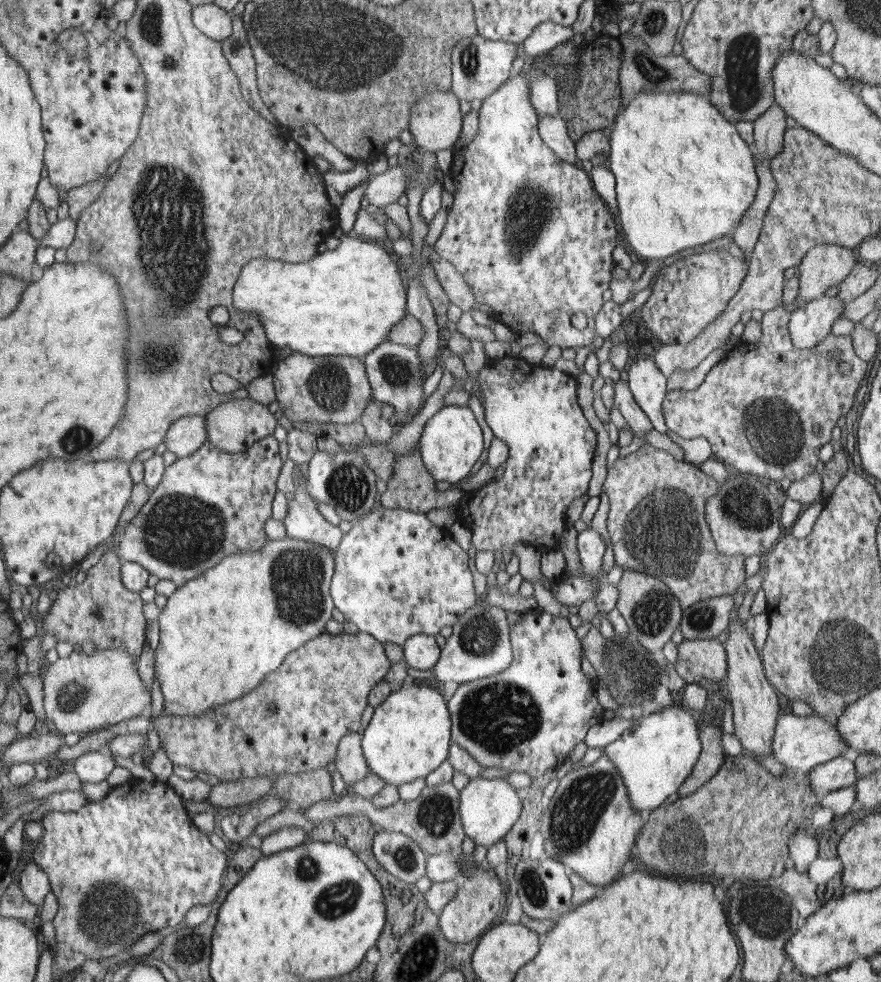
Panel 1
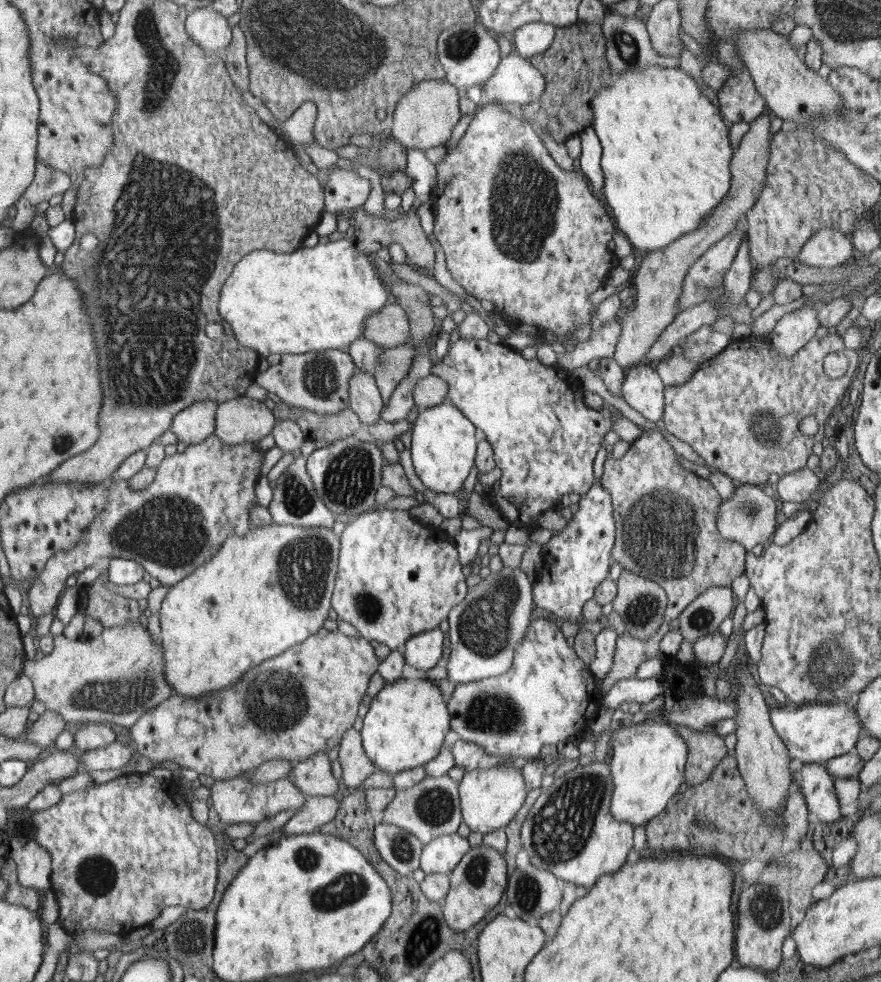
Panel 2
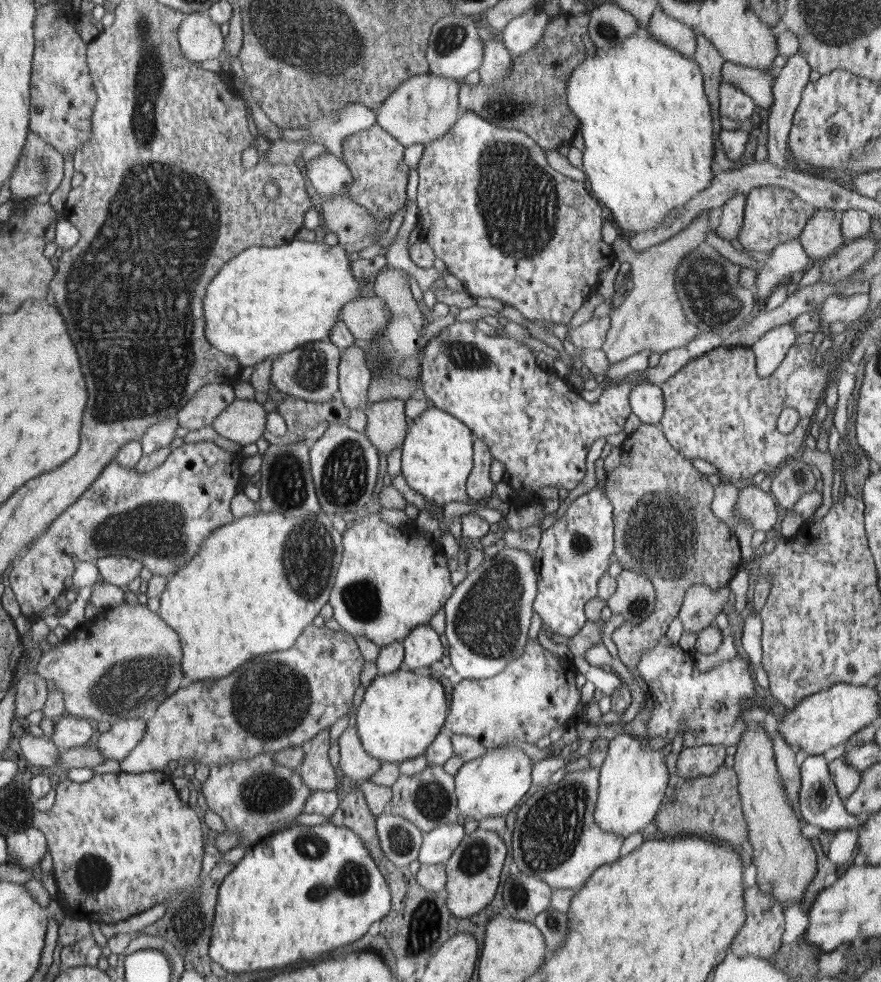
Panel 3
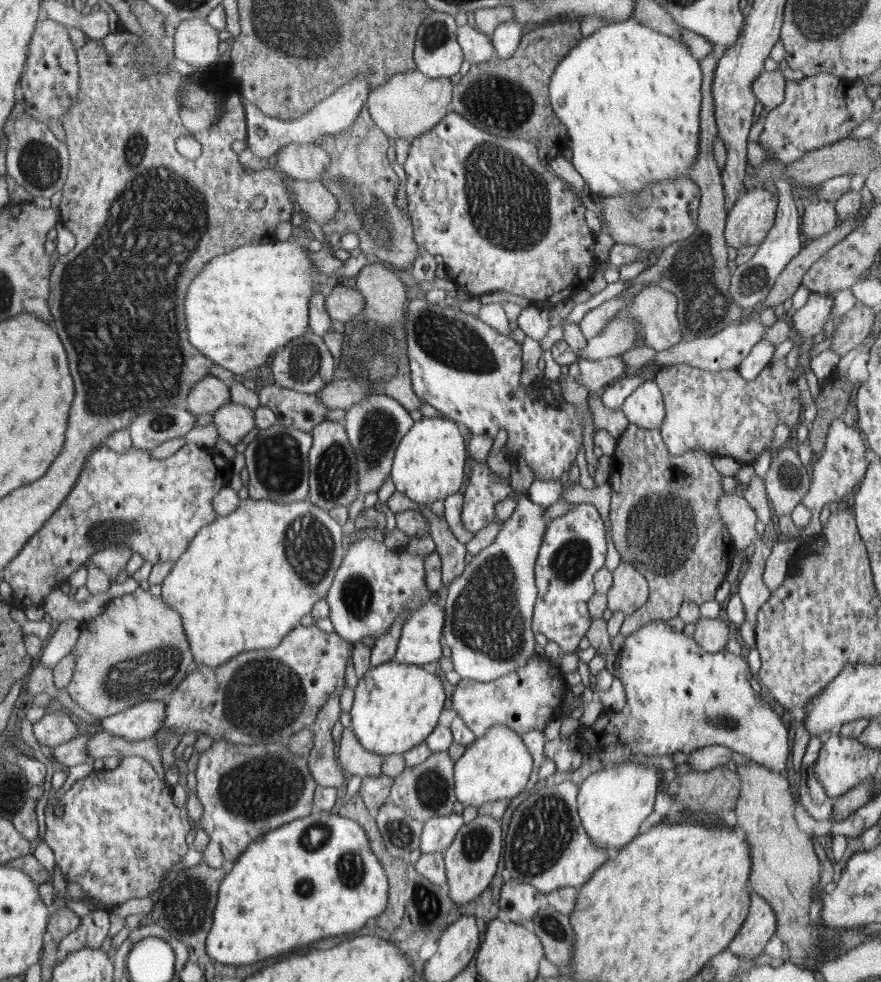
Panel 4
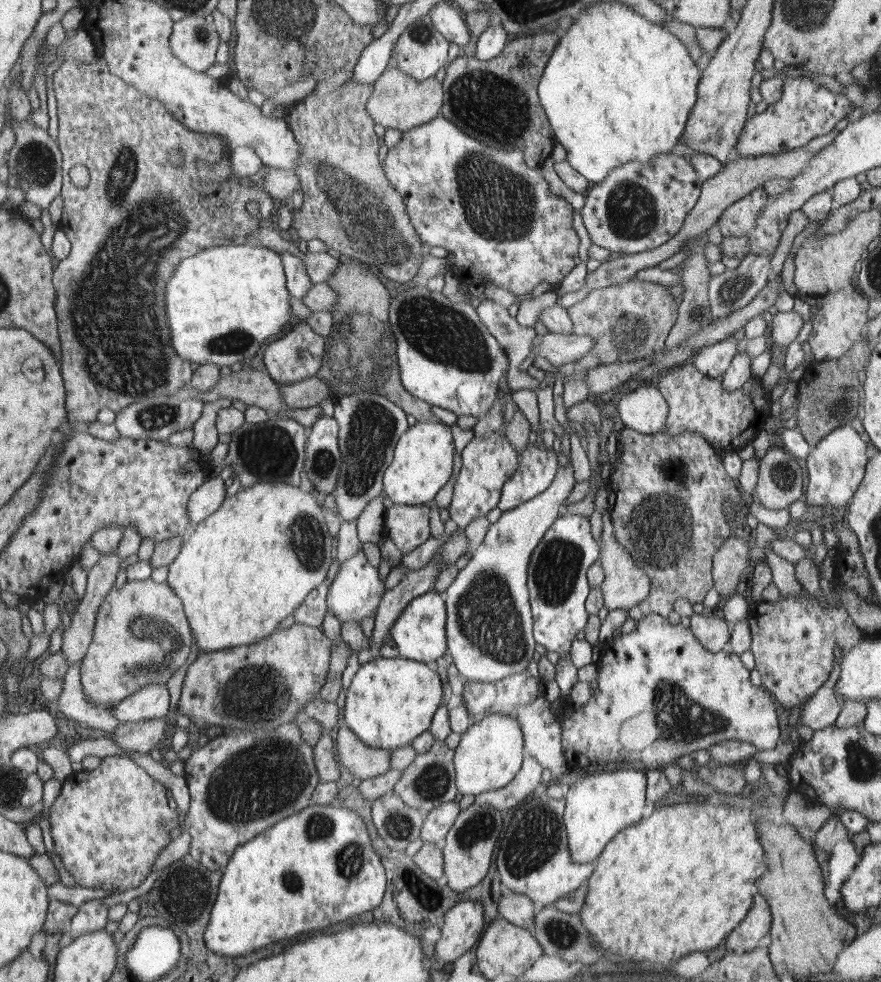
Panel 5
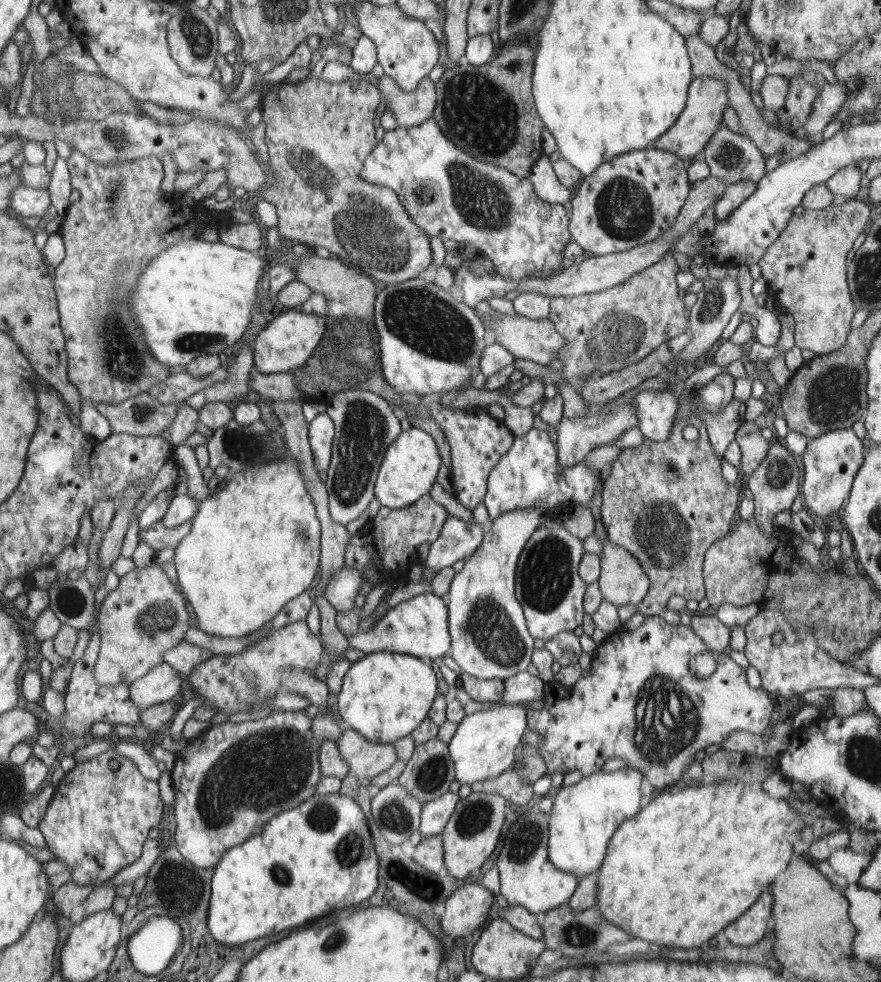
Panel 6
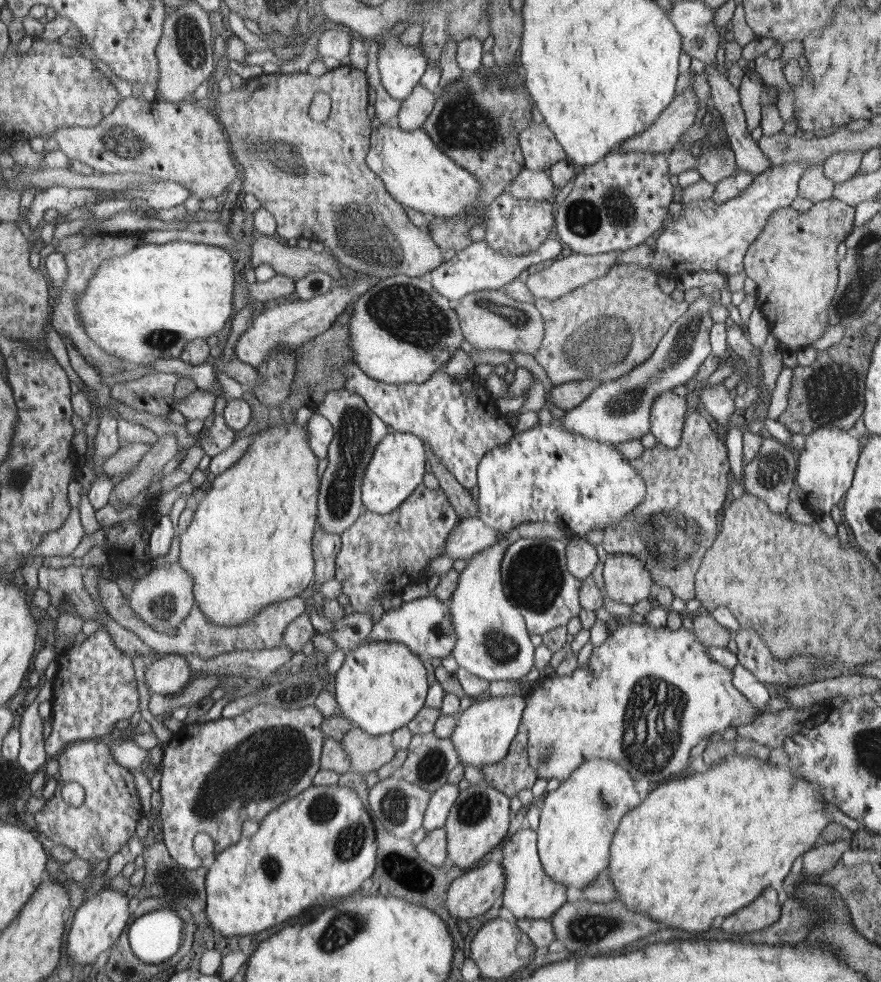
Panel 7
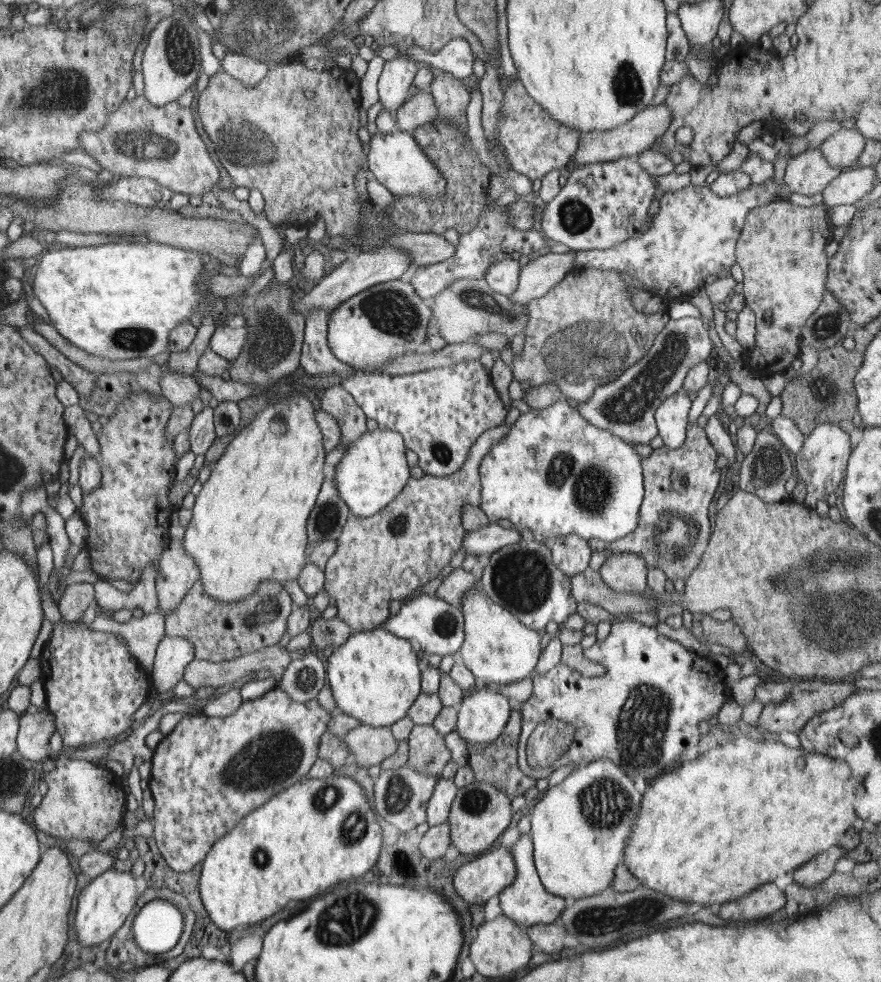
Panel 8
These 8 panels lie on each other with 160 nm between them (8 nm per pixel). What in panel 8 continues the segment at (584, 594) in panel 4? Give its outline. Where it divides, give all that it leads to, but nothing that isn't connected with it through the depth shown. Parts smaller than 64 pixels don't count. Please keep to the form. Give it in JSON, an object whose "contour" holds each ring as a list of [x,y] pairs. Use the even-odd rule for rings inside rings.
{"contour":[[[533,540],[507,544],[490,556],[482,573],[481,590],[532,631],[546,628],[549,622],[561,624],[577,609],[577,600],[571,593],[571,577],[553,564],[550,551],[549,543]]]}

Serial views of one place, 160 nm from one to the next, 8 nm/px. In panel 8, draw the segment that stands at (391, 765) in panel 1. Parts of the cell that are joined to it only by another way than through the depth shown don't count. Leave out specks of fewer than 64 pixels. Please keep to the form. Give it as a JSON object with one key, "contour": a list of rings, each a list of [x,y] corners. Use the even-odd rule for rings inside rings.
{"contour":[[[377,628],[350,635],[348,641],[342,646],[336,646],[327,659],[327,681],[337,704],[337,711],[357,718],[362,725],[391,727],[407,715],[408,709],[421,693],[421,672],[415,645],[385,629]]]}

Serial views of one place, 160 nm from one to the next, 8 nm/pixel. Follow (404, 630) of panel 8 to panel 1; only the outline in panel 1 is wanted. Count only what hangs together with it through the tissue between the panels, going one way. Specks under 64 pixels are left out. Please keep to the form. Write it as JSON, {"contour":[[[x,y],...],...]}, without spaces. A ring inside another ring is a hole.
{"contour":[[[416,634],[403,644],[404,660],[408,667],[418,670],[430,670],[438,662],[441,647],[438,646],[435,636]]]}

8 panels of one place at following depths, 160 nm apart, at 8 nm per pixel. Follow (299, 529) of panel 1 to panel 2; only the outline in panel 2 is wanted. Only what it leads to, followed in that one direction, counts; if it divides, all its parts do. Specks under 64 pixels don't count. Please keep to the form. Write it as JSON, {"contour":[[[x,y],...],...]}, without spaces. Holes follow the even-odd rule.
{"contour":[[[303,455],[296,456],[293,463],[281,473],[280,478],[276,479],[276,485],[272,486],[272,492],[273,499],[268,510],[275,524],[330,529],[336,521],[333,513],[324,506],[324,500],[317,494],[313,479],[308,473],[308,458]]]}

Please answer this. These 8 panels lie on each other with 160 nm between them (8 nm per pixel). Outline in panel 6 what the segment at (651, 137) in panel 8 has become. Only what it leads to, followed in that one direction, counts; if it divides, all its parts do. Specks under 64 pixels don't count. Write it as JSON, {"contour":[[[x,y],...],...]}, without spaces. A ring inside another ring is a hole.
{"contour":[[[694,78],[690,82],[686,108],[682,114],[661,137],[654,143],[653,148],[664,150],[678,156],[680,159],[697,159],[704,153],[706,143],[717,133],[723,114],[729,107],[730,101],[726,86],[716,78]]]}

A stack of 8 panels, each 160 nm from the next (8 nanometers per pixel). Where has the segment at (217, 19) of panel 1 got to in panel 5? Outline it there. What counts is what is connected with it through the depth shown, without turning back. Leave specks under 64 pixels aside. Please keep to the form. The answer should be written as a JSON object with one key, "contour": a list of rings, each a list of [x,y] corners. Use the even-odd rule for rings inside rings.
{"contour":[[[187,17],[174,21],[169,45],[183,67],[205,73],[206,68],[214,64],[218,44],[220,38],[215,26],[204,18]]]}

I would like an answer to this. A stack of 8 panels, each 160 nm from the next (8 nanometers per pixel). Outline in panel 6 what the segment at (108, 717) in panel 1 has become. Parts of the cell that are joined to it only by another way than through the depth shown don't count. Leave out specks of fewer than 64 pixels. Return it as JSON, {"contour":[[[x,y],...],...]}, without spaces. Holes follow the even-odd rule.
{"contour":[[[158,564],[149,568],[134,569],[120,577],[117,587],[112,588],[104,598],[97,620],[96,633],[101,636],[101,648],[93,675],[101,686],[114,686],[123,682],[132,685],[135,680],[146,676],[155,666],[164,663],[163,652],[175,648],[180,640],[184,641],[186,630],[190,627],[190,614],[186,611],[186,601],[180,589],[176,589],[176,585]]]}

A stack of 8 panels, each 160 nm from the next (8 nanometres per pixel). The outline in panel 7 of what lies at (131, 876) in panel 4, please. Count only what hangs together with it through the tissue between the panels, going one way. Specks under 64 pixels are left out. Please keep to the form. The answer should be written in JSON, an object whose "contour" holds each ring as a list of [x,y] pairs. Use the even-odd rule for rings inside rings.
{"contour":[[[86,740],[66,746],[56,756],[60,768],[56,775],[54,795],[34,816],[42,836],[45,835],[54,844],[67,846],[78,858],[92,865],[114,856],[132,836],[136,835],[136,826],[142,818],[142,802],[136,790],[134,776],[116,762],[109,745],[110,743],[106,744],[102,740]],[[66,782],[78,782],[84,788],[84,802],[80,806],[62,800],[62,786]]]}

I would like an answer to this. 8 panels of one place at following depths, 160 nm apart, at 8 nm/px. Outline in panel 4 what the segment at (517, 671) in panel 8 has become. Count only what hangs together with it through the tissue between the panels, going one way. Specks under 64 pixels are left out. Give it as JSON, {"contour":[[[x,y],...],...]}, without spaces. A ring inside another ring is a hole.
{"contour":[[[512,492],[516,496],[516,509],[510,514],[494,542],[473,556],[464,573],[449,585],[445,608],[443,640],[450,647],[454,669],[462,679],[486,682],[510,674],[514,669],[524,666],[535,655],[535,633],[532,631],[533,608],[537,601],[538,587],[535,579],[535,566],[541,542],[546,534],[548,521],[544,515],[548,508],[531,502],[527,495]]]}

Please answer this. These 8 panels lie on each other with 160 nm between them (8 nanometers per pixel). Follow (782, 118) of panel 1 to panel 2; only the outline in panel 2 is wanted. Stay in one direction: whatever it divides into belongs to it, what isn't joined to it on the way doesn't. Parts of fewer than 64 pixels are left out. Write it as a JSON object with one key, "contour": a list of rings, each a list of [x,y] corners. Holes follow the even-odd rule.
{"contour":[[[762,114],[756,117],[751,123],[748,132],[742,137],[738,149],[734,151],[734,157],[730,161],[730,172],[732,173],[732,182],[729,193],[726,198],[722,199],[721,204],[711,212],[710,216],[705,218],[705,222],[700,228],[677,238],[664,248],[647,252],[647,256],[640,262],[640,267],[632,273],[630,287],[633,296],[636,296],[634,308],[628,311],[628,315],[618,317],[618,321],[622,325],[623,331],[618,339],[613,359],[623,368],[630,367],[638,362],[643,362],[647,352],[655,345],[659,336],[666,330],[671,329],[671,322],[678,314],[677,302],[682,294],[682,285],[686,273],[690,270],[693,262],[696,262],[708,248],[714,246],[722,237],[732,232],[737,225],[743,223],[743,219],[747,212],[754,206],[756,199],[759,198],[761,190],[764,188],[767,176],[768,161],[770,161],[770,146],[772,134],[770,133],[770,121],[774,115]]]}

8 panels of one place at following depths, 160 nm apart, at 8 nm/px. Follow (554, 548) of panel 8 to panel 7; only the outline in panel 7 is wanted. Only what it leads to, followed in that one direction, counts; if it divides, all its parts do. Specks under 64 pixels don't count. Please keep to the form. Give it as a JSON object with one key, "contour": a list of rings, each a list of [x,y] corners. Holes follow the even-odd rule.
{"contour":[[[574,537],[567,540],[566,566],[570,574],[582,581],[591,576],[597,563],[597,551],[586,538]]]}

